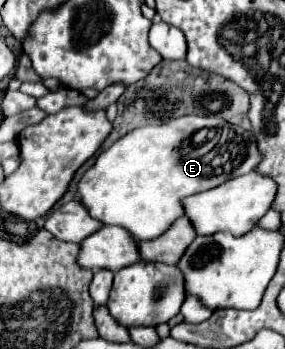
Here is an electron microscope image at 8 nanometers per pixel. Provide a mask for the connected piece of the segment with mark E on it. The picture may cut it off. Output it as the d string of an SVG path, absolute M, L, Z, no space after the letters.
M190 114L158 126L142 126L122 136L96 158L96 164L80 180L78 192L88 212L102 224L122 226L136 240L154 240L184 214L182 198L216 188L226 180L248 174L250 170L256 170L256 164L260 164L260 150L256 148L256 138L252 136L252 132L226 122L218 114Z

